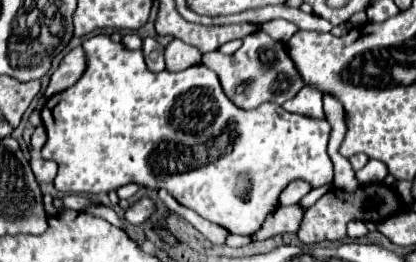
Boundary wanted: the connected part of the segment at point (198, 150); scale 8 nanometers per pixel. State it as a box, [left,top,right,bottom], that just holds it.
[40,35,332,235]

